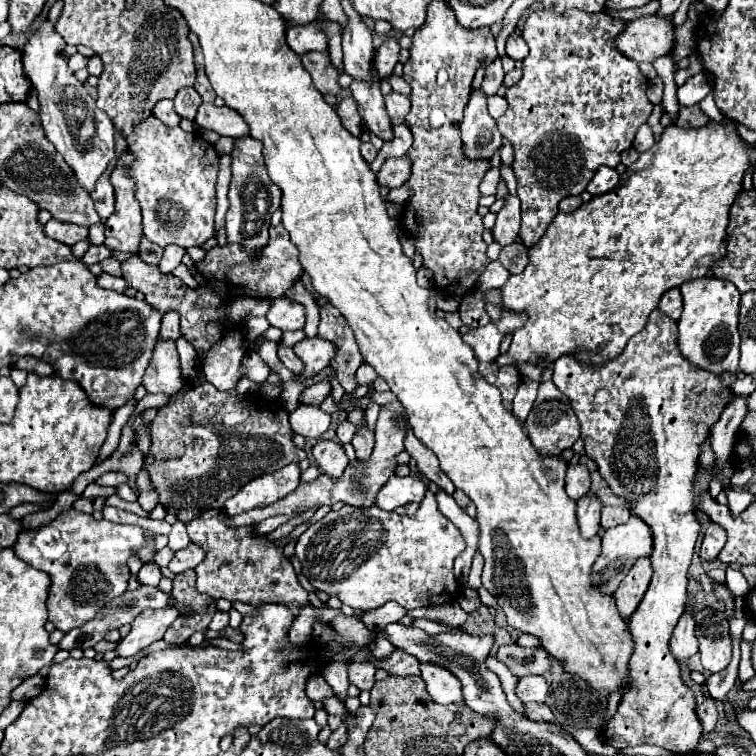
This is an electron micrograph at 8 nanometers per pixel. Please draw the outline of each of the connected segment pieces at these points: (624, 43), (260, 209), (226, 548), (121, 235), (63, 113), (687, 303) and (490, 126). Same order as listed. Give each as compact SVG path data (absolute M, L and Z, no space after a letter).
M656 15L634 19L626 23L622 37L618 37L618 49L632 61L652 63L674 49L674 25Z
M252 137L234 139L232 149L232 181L230 181L230 209L226 213L226 231L228 243L242 243L246 249L262 249L268 241L268 227L272 213L280 207L280 189L274 187L270 181L264 157L262 157L262 143Z
M210 509L186 523L190 539L206 551L206 559L196 567L196 587L200 593L210 595L212 599L228 599L230 603L240 601L248 605L266 605L280 603L286 605L294 617L306 605L310 605L308 591L302 589L292 563L284 557L282 549L274 543L266 541L266 537L258 537L248 529L230 529L226 525L226 513L220 509Z
M124 151L124 155L120 157L118 161L118 167L112 171L110 175L110 183L116 191L116 201L118 201L118 209L114 215L110 215L106 219L106 239L104 239L104 245L110 249L110 251L124 251L124 253L138 253L138 247L140 247L140 239L142 239L142 215L140 215L140 209L138 209L138 201L134 201L134 181L130 181L130 177L126 177L126 169L124 165L130 163L130 153Z
M46 19L22 49L22 65L26 77L32 81L40 101L40 117L46 137L54 143L58 153L66 157L66 163L74 169L78 183L92 191L98 177L106 171L114 157L114 123L96 107L94 97L86 85L80 83L74 71L68 67L68 57L62 53L66 41L54 33L52 23Z
M716 277L692 279L680 285L684 297L684 311L678 321L678 349L684 359L692 365L710 371L714 375L734 373L738 375L740 357L740 334L738 318L740 293L730 285L730 281L722 281Z
M472 91L460 131L462 131L462 153L472 161L492 159L496 149L500 147L502 135L496 127L496 121L488 115L486 95L482 91Z

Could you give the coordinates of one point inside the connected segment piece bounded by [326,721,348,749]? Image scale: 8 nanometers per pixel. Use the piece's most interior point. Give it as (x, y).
(338, 738)

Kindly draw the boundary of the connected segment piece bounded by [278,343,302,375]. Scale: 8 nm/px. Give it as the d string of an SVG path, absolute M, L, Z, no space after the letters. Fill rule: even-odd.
M278 343L278 357L294 375L298 375L302 371L302 361L298 361L298 357L294 355L294 351L290 347L284 347L282 343Z

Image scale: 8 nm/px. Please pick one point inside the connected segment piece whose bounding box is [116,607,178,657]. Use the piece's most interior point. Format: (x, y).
(150, 626)

